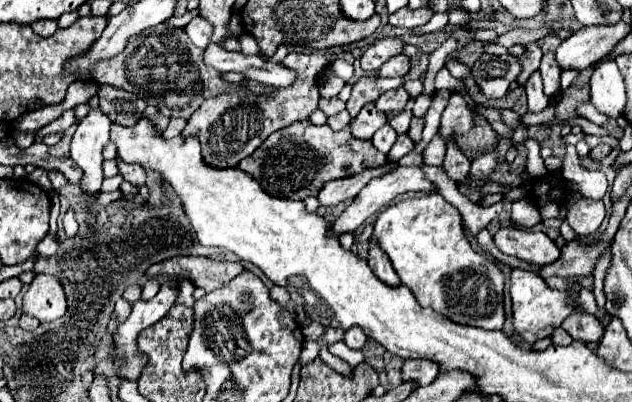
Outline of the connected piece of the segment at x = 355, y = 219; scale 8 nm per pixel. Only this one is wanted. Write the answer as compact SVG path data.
M398 167L394 173L386 173L386 175L382 175L382 177L372 179L372 181L356 195L356 199L340 213L340 217L330 223L330 231L328 231L328 233L332 233L332 235L328 235L328 237L340 239L340 237L346 235L346 233L356 233L358 227L360 227L366 219L374 217L374 215L376 215L378 211L382 211L396 195L406 193L406 191L430 193L430 191L432 191L432 183L424 177L422 169L418 169L418 167Z

